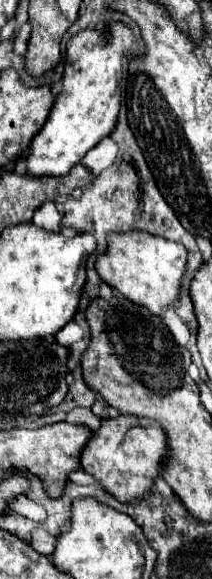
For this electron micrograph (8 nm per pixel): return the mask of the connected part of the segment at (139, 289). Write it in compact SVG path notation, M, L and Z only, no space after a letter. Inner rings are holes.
M138 229L126 233L108 233L106 243L106 251L94 263L94 269L102 281L120 291L126 299L146 305L154 315L158 315L160 309L178 303L178 291L186 271L184 245Z

